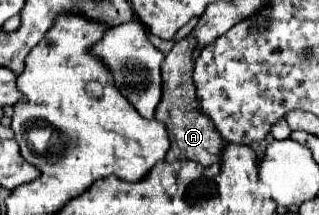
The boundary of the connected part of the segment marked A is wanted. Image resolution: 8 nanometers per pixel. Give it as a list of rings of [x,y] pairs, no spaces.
[[[182,39],[178,41],[172,51],[166,55],[166,61],[162,63],[162,99],[156,107],[156,119],[166,125],[168,137],[170,137],[170,151],[166,155],[168,161],[174,159],[192,159],[200,165],[208,167],[212,163],[220,161],[220,149],[224,145],[222,137],[214,129],[212,121],[208,121],[202,113],[198,113],[196,107],[196,87],[192,81],[192,51],[190,41]]]

